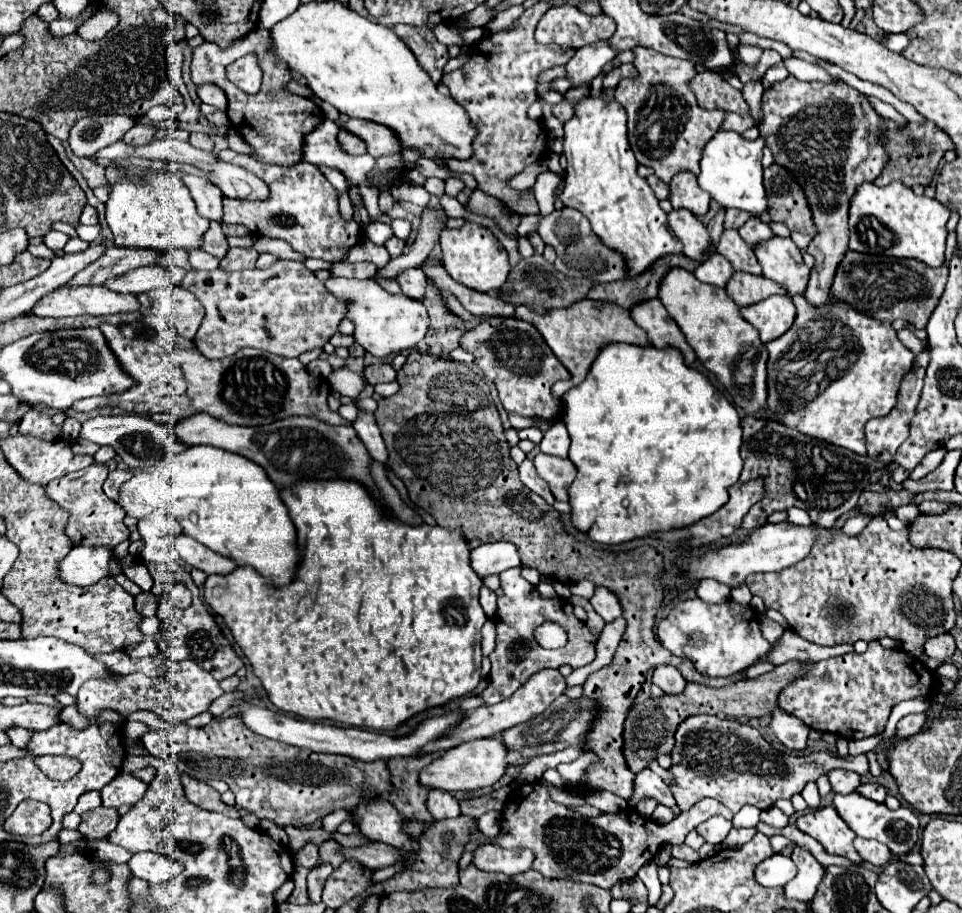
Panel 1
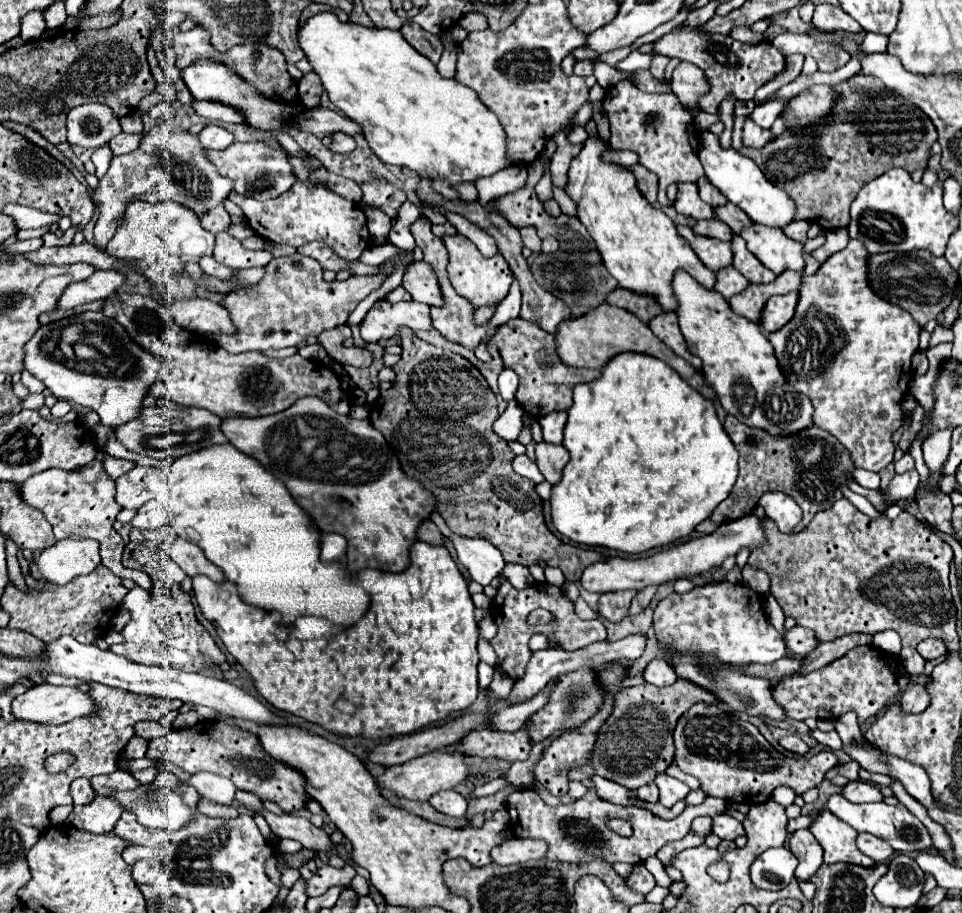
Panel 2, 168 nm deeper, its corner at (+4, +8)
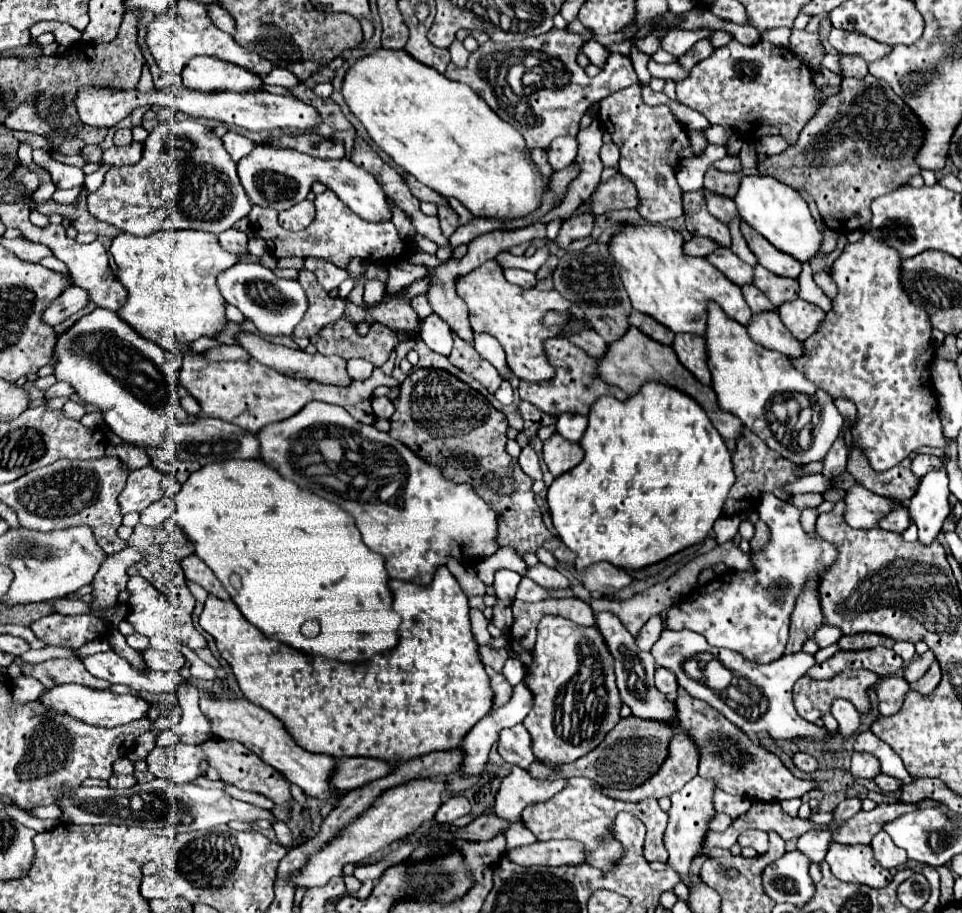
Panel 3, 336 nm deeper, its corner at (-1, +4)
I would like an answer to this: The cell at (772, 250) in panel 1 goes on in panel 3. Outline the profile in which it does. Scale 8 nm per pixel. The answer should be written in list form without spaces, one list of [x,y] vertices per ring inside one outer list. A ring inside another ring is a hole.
[[[741,220],[741,232],[743,232],[751,252],[755,252],[759,264],[765,266],[769,272],[773,272],[777,276],[789,276],[789,278],[797,278],[801,274],[801,262],[797,258],[777,250],[773,244],[769,244],[769,240],[765,240],[761,234],[757,234],[743,220]]]

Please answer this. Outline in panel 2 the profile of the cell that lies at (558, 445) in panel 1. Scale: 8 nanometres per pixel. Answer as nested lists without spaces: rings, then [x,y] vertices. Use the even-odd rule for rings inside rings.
[[[560,410],[560,412],[546,414],[540,420],[540,426],[542,426],[542,432],[544,432],[544,440],[546,442],[562,444],[562,430],[566,426],[566,418],[568,418],[568,414],[564,410]]]

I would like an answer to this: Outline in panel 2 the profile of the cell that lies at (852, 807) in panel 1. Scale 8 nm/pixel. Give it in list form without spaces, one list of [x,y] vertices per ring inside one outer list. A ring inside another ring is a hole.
[[[834,794],[834,796],[830,796],[826,808],[834,816],[838,816],[846,824],[850,824],[856,832],[870,832],[870,834],[886,840],[896,852],[912,854],[912,852],[924,852],[924,850],[932,848],[932,838],[930,838],[928,830],[924,828],[924,824],[914,814],[910,814],[902,804],[896,804],[896,806],[888,806],[884,802],[878,802],[878,804],[852,804],[842,794]]]

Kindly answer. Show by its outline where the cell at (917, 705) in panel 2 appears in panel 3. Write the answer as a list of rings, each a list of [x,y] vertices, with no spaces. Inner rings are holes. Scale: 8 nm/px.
[[[935,662],[923,678],[919,678],[917,682],[911,682],[909,686],[911,686],[911,690],[915,690],[915,692],[919,692],[919,694],[925,696],[925,694],[931,694],[935,690],[935,686],[939,684],[939,680],[941,680],[941,670],[939,670],[939,664]]]

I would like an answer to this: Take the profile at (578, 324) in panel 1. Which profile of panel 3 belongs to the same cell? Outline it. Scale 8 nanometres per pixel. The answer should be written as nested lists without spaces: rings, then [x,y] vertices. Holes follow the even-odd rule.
[[[629,326],[629,330],[615,342],[611,342],[607,346],[607,354],[603,358],[597,358],[597,370],[601,374],[601,378],[613,386],[619,386],[621,390],[625,390],[629,396],[635,394],[639,390],[639,386],[647,380],[661,380],[661,382],[667,382],[675,388],[679,388],[681,392],[689,394],[691,398],[695,398],[701,408],[707,412],[707,416],[711,418],[713,426],[719,430],[719,434],[723,438],[729,438],[729,440],[737,440],[737,434],[741,430],[741,420],[737,420],[733,414],[729,412],[723,412],[717,404],[717,396],[713,392],[711,386],[705,386],[701,384],[677,358],[677,354],[673,352],[671,346],[665,346],[665,344],[659,344],[655,342],[653,338],[649,338],[647,334],[643,334],[639,328],[635,326]]]

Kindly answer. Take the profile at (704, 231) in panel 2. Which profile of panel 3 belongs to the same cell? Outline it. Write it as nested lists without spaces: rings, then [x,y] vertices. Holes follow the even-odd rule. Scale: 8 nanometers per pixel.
[[[693,236],[689,242],[685,242],[685,252],[691,256],[707,256],[717,248],[719,248],[719,244],[705,236]]]

